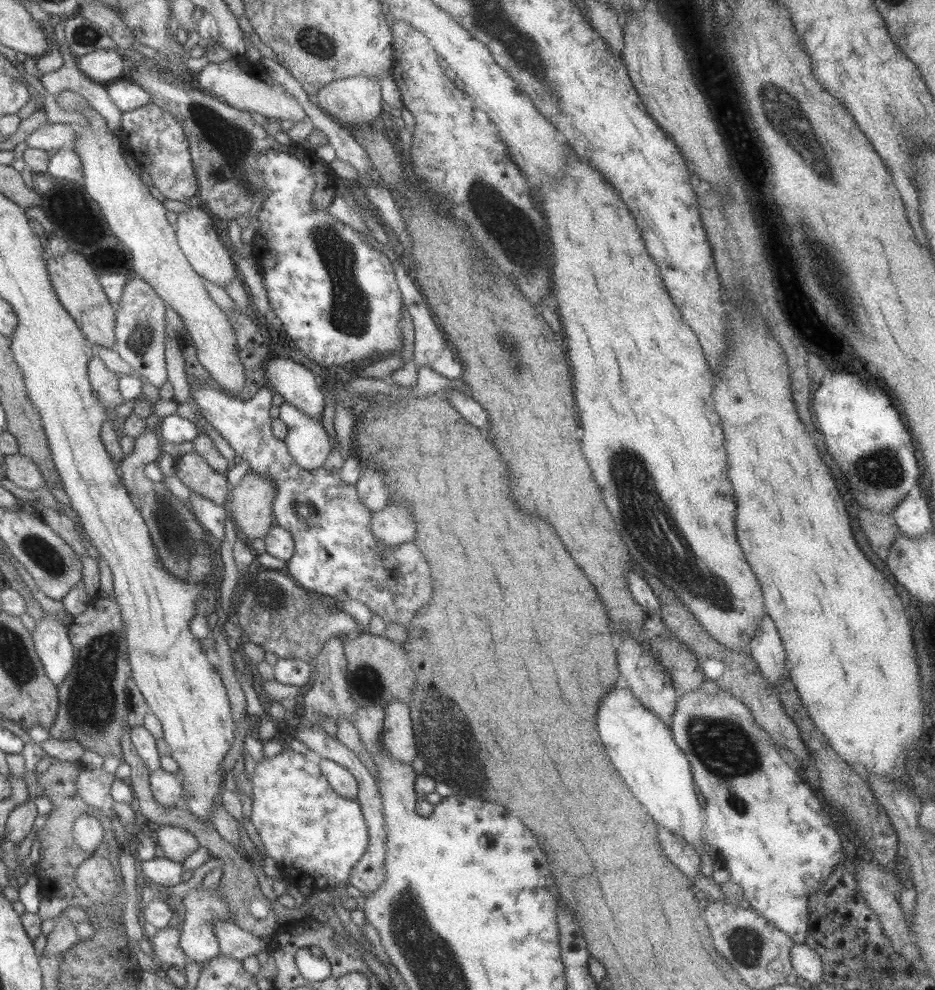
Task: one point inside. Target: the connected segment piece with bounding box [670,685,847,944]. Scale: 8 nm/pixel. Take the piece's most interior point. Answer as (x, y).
(778, 842)

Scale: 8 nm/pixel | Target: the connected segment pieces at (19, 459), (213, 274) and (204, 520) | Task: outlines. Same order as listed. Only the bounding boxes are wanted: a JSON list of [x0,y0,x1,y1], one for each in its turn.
[[5,454,45,491],[175,206,241,287],[187,492,228,545]]

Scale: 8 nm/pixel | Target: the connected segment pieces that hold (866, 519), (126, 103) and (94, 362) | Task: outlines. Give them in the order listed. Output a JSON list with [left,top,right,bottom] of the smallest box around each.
[[859,507,901,560],[107,77,152,112],[87,355,126,408]]

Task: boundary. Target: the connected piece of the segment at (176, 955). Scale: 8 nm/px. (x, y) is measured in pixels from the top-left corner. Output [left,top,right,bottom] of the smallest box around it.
[149,919,192,973]

